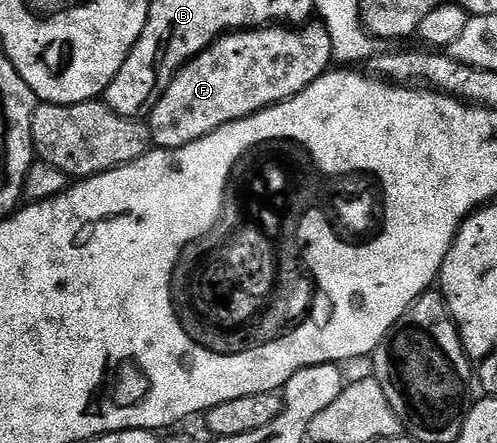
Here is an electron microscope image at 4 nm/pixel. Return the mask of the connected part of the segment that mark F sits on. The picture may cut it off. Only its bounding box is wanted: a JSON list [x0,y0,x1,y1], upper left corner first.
[149,20,332,150]

